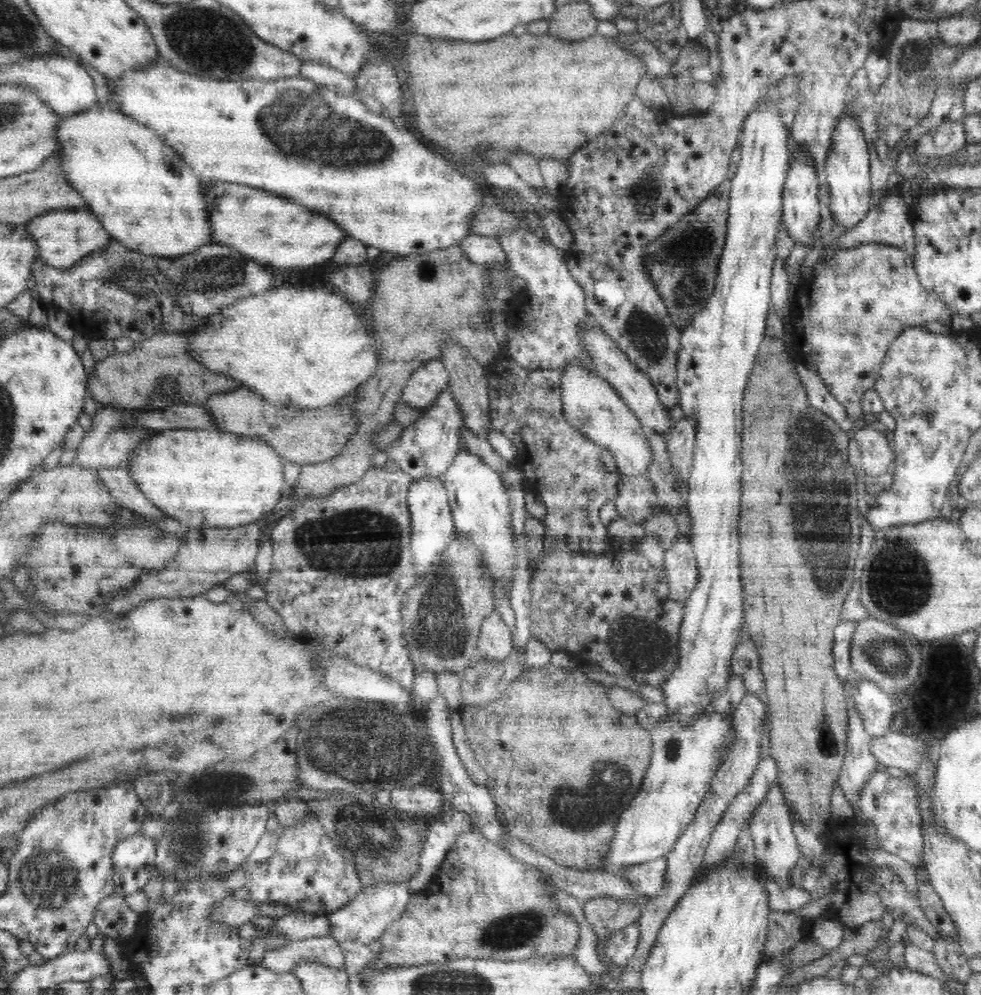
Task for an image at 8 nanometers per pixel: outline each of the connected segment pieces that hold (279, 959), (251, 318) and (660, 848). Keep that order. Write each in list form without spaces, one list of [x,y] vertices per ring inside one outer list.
[[[320,936],[289,941],[286,946],[266,950],[261,965],[274,972],[284,973],[293,972],[300,961],[312,961],[345,970],[343,960],[339,942],[332,936]]]
[[[282,285],[278,288],[264,289],[257,295],[240,299],[238,302],[224,307],[218,314],[208,317],[201,327],[192,331],[191,337],[187,342],[187,351],[191,358],[199,362],[204,368],[212,372],[217,372],[222,376],[227,376],[232,380],[242,382],[241,386],[246,386],[248,390],[256,392],[258,396],[262,396],[264,400],[268,400],[272,404],[293,406],[294,408],[316,409],[343,401],[343,398],[347,394],[352,393],[374,374],[379,363],[379,356],[377,348],[373,343],[374,341],[373,333],[368,333],[366,327],[360,323],[360,316],[357,314],[356,309],[338,291],[326,292],[322,287],[313,287],[311,285],[298,286],[296,288]]]
[[[720,713],[700,714],[690,724],[678,726],[667,716],[662,718],[650,733],[653,752],[642,786],[630,801],[628,808],[617,822],[613,840],[609,842],[599,870],[624,870],[628,866],[649,863],[651,860],[666,857],[678,837],[693,821],[700,803],[708,792],[719,759],[722,746],[727,746],[725,738],[732,730],[731,714],[721,717]]]

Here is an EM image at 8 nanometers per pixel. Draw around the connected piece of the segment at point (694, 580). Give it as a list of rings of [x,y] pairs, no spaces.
[[[680,536],[665,552],[663,574],[666,574],[670,599],[685,603],[698,584],[699,577],[696,572],[686,573],[689,570],[696,571],[697,568],[693,545],[688,537]]]

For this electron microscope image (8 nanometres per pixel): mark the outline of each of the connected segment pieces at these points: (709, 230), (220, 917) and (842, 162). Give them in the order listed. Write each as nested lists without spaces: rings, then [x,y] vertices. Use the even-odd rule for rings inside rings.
[[[727,179],[692,213],[684,215],[674,228],[666,229],[664,236],[648,243],[645,248],[645,270],[662,302],[665,302],[668,317],[680,331],[690,324],[697,312],[706,308],[714,290],[727,234],[730,186],[731,182]]]
[[[224,896],[224,900],[214,904],[214,908],[210,910],[210,917],[214,921],[238,928],[258,918],[258,903],[249,898],[242,900]]]
[[[843,114],[832,133],[831,147],[827,156],[823,175],[828,182],[829,208],[834,223],[845,226],[847,230],[856,226],[870,212],[872,182],[870,175],[870,152],[866,135],[853,114]]]

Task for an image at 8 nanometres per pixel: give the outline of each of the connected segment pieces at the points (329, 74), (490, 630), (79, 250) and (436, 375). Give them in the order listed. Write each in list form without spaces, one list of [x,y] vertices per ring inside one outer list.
[[[303,61],[300,68],[300,77],[312,79],[316,84],[322,84],[334,92],[352,94],[356,96],[356,78],[350,78],[346,74],[313,61]]]
[[[498,610],[492,611],[481,624],[481,631],[478,637],[477,650],[481,653],[480,660],[489,660],[490,662],[500,663],[505,661],[514,650],[512,643],[512,634],[510,628],[504,623]]]
[[[87,209],[47,211],[34,217],[24,227],[37,244],[38,258],[58,270],[72,268],[86,255],[103,251],[113,240],[100,221]]]
[[[438,358],[416,368],[402,388],[401,400],[412,408],[425,410],[449,386],[449,372]]]

